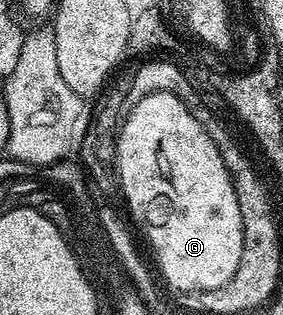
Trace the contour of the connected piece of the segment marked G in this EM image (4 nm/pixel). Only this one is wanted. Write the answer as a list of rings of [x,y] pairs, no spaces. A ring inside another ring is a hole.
[[[154,92],[142,98],[126,113],[120,126],[116,158],[124,172],[124,185],[132,208],[148,227],[143,237],[152,236],[172,284],[196,293],[230,282],[238,270],[238,262],[242,262],[242,214],[238,210],[238,194],[214,138],[206,134],[196,114],[170,92]]]

